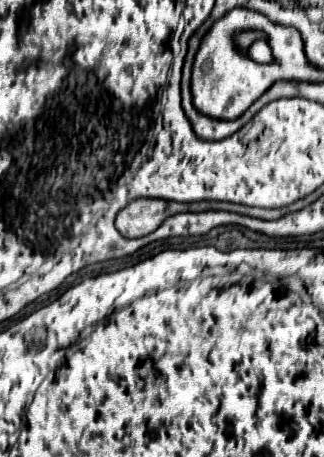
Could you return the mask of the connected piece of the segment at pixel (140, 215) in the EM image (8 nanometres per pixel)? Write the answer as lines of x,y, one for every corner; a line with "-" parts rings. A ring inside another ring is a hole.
134,199
116,217
116,229
126,239
138,239
156,231
170,215
176,213
198,213
210,207
200,207
200,203
174,203
164,199

